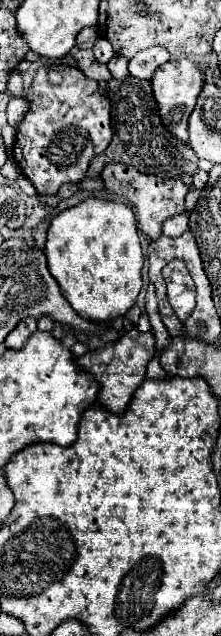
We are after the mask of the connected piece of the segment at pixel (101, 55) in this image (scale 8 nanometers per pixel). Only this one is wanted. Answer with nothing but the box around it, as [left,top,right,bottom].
[94,37,114,63]

